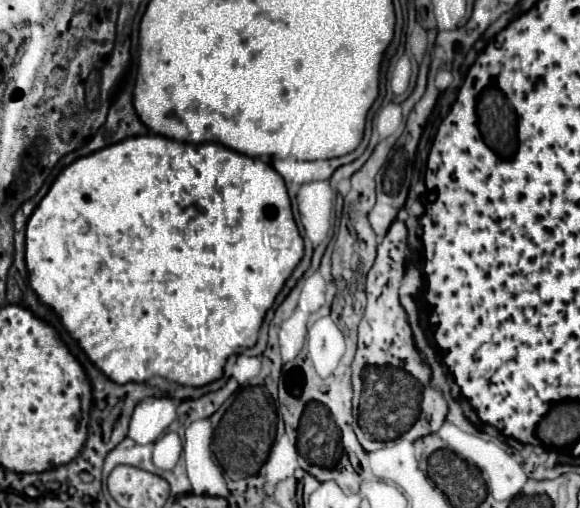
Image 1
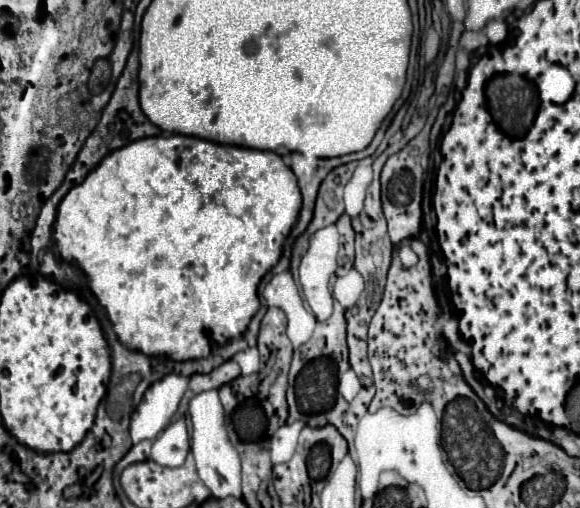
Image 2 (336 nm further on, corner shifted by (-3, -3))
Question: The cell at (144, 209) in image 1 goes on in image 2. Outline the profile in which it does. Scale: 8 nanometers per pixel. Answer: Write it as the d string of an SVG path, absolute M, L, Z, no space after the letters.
M181 134L141 138L105 156L101 164L87 174L85 182L71 188L69 194L63 198L63 202L59 204L55 226L53 226L55 254L61 260L75 262L83 268L93 294L97 296L99 304L105 308L109 320L113 322L115 334L127 348L145 352L147 356L165 354L173 360L195 360L195 358L209 356L211 342L225 344L227 340L237 338L245 332L245 328L249 326L249 320L259 310L257 286L261 278L277 264L283 242L291 232L293 224L297 222L299 210L301 210L301 192L297 188L297 178L293 176L293 170L275 152L251 150L251 148L239 148L239 146L221 146L209 140L181 136Z

